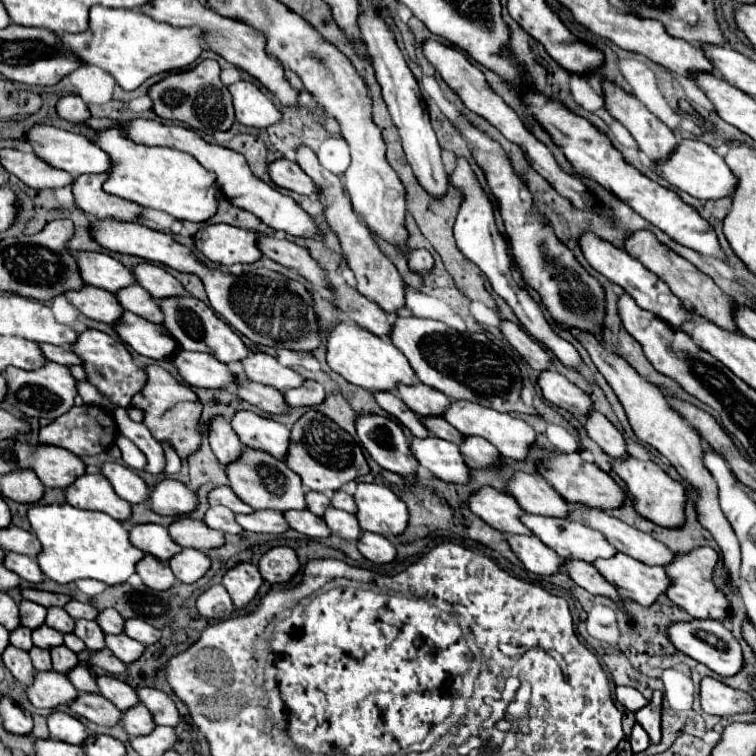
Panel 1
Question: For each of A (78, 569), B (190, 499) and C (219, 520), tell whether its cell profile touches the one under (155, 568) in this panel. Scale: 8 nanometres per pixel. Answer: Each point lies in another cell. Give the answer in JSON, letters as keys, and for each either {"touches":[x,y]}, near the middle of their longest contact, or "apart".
{"A":{"touches":[138,562]},"B":"apart","C":"apart"}

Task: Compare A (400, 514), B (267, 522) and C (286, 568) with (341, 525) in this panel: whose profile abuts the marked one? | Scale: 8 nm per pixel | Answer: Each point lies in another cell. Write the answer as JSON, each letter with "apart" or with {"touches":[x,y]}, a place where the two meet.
{"A":{"touches":[358,522]},"B":"apart","C":"apart"}

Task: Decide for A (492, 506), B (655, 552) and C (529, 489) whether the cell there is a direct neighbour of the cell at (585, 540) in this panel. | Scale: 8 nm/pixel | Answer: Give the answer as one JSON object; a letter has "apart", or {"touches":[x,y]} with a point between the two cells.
{"A":{"touches":[525,525]},"B":{"touches":[597,530]},"C":{"touches":[546,515]}}

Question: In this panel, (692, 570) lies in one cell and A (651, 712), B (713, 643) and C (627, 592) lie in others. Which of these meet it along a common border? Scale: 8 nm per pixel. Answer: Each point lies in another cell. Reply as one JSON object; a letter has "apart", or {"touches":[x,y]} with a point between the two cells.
{"A":"apart","B":{"touches":[707,619]},"C":{"touches":[669,578]}}

